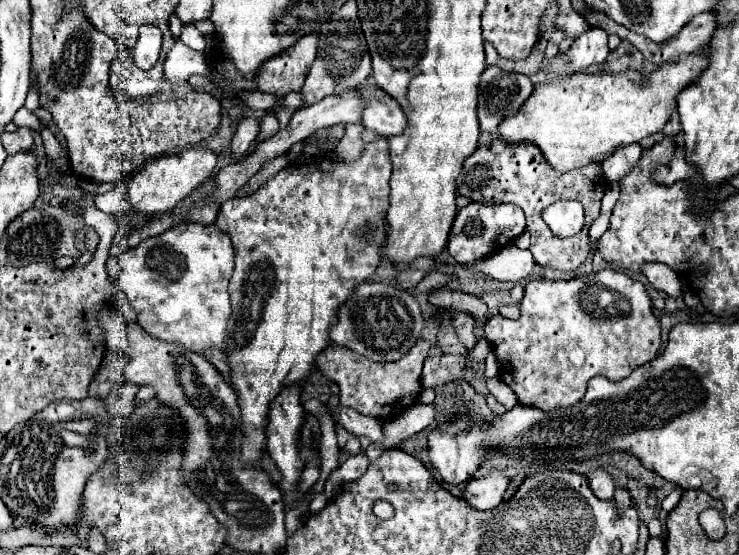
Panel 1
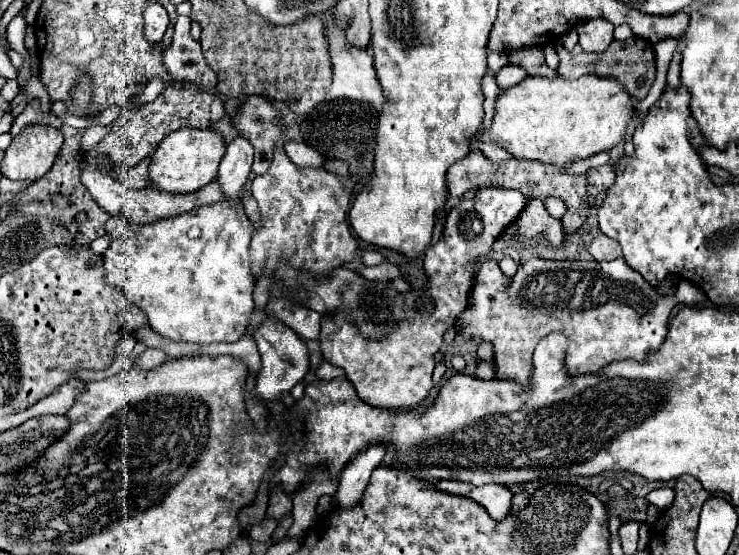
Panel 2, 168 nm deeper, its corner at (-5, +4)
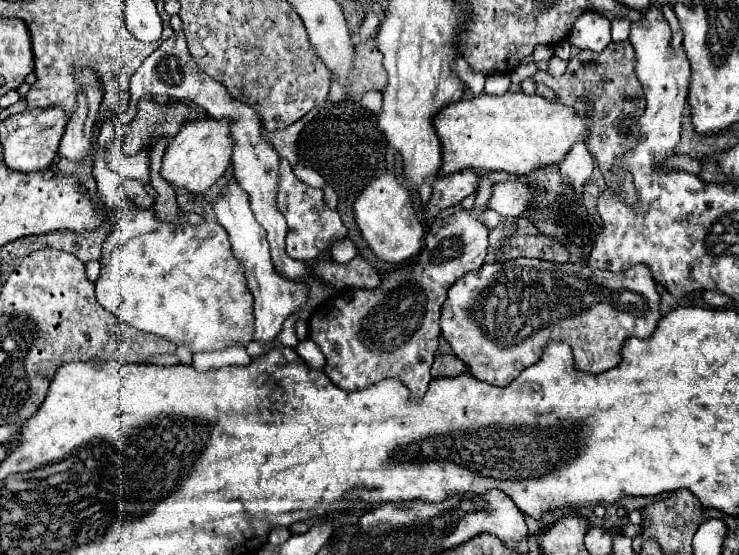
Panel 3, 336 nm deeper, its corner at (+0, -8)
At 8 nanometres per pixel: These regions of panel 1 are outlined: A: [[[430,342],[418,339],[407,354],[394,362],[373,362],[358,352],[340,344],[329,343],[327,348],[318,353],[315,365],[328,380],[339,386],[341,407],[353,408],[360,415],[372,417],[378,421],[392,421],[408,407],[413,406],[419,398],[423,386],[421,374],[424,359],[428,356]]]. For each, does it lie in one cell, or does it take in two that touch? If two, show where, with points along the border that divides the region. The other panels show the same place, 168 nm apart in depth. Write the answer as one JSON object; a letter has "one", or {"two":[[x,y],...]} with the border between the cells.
{"A":"one"}

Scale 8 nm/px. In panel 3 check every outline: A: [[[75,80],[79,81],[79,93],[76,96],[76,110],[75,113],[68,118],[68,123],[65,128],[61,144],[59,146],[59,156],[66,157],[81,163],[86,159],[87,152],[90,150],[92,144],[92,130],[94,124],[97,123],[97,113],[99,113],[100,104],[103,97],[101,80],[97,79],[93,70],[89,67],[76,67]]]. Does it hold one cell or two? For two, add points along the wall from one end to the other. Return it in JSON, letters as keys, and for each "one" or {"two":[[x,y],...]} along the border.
{"A":"one"}

